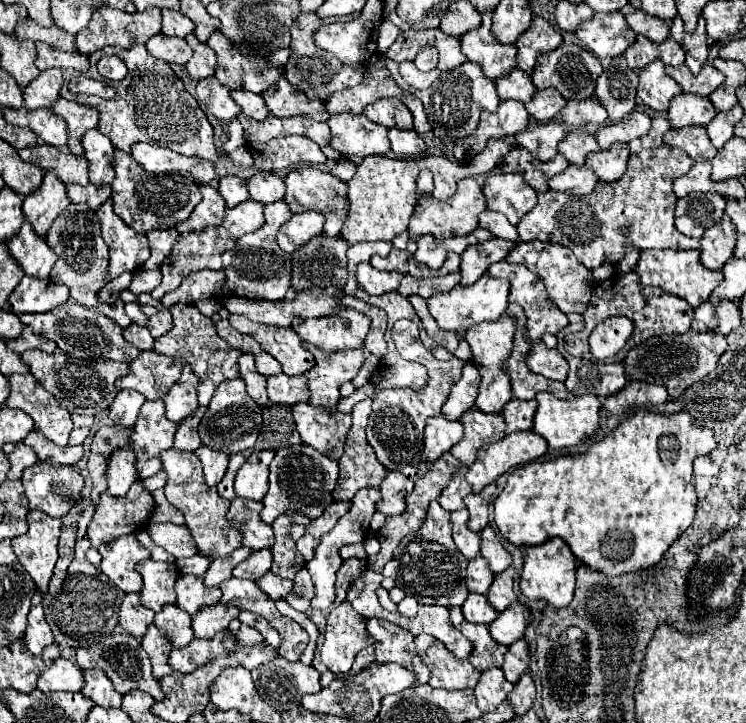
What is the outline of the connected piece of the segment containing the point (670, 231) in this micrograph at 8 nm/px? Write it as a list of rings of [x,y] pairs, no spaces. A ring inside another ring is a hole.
[[[661,145],[659,149],[639,151],[627,161],[627,171],[619,181],[597,183],[595,193],[587,197],[575,197],[569,193],[545,191],[539,193],[539,201],[517,231],[521,241],[539,239],[543,243],[559,243],[573,251],[573,255],[587,269],[595,269],[603,263],[619,263],[625,257],[627,245],[643,249],[675,249],[699,251],[699,239],[689,239],[675,227],[675,203],[673,181],[683,177],[693,167],[691,157],[681,149]]]

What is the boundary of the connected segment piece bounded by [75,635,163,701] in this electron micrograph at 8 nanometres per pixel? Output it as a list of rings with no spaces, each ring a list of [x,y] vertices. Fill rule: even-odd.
[[[111,635],[103,643],[89,645],[89,647],[79,647],[79,649],[75,649],[75,657],[77,657],[77,665],[83,671],[93,669],[93,667],[103,669],[107,673],[107,677],[111,679],[115,691],[121,693],[121,695],[129,693],[131,689],[139,689],[139,691],[149,693],[155,701],[161,701],[163,699],[163,691],[159,687],[159,681],[155,681],[155,677],[151,673],[149,657],[143,651],[139,639],[135,639],[131,635]]]

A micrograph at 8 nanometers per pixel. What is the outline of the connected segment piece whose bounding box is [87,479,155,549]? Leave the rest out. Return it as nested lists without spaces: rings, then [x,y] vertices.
[[[141,479],[131,485],[131,489],[125,497],[113,497],[109,493],[101,493],[101,501],[99,501],[97,511],[93,515],[93,521],[89,523],[89,529],[87,529],[91,545],[97,549],[99,545],[115,541],[117,537],[123,537],[123,535],[135,533],[139,529],[145,529],[151,521],[153,511],[155,511],[155,499],[151,497],[151,491],[145,489]]]

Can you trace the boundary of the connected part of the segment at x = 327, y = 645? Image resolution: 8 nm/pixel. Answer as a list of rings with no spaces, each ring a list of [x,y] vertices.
[[[344,600],[333,608],[327,617],[325,640],[321,647],[321,659],[333,673],[346,673],[359,649],[371,645],[365,631],[365,619]]]

